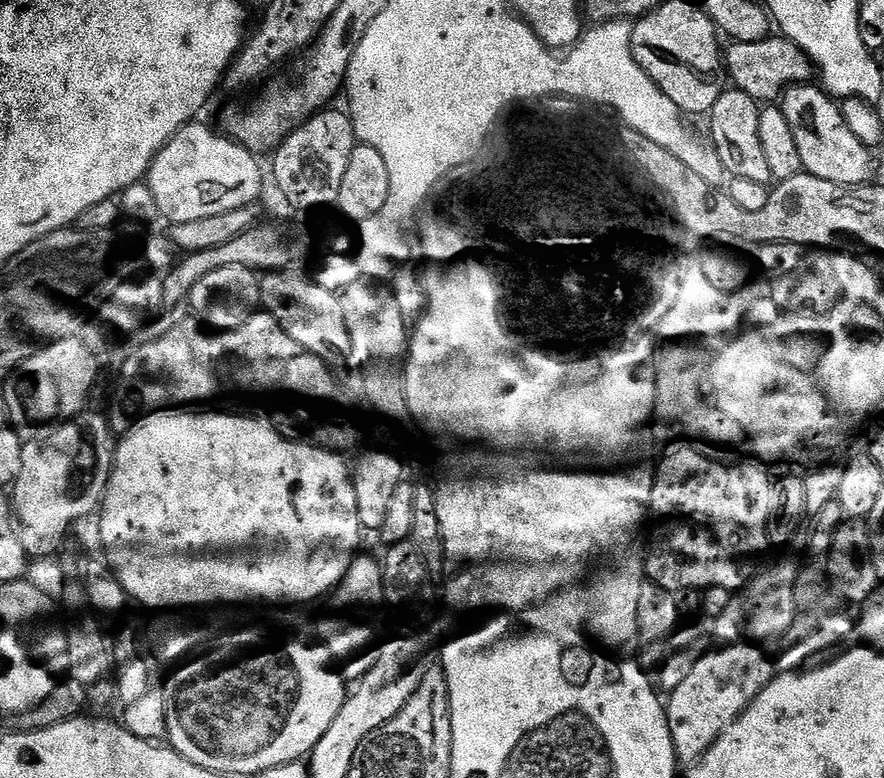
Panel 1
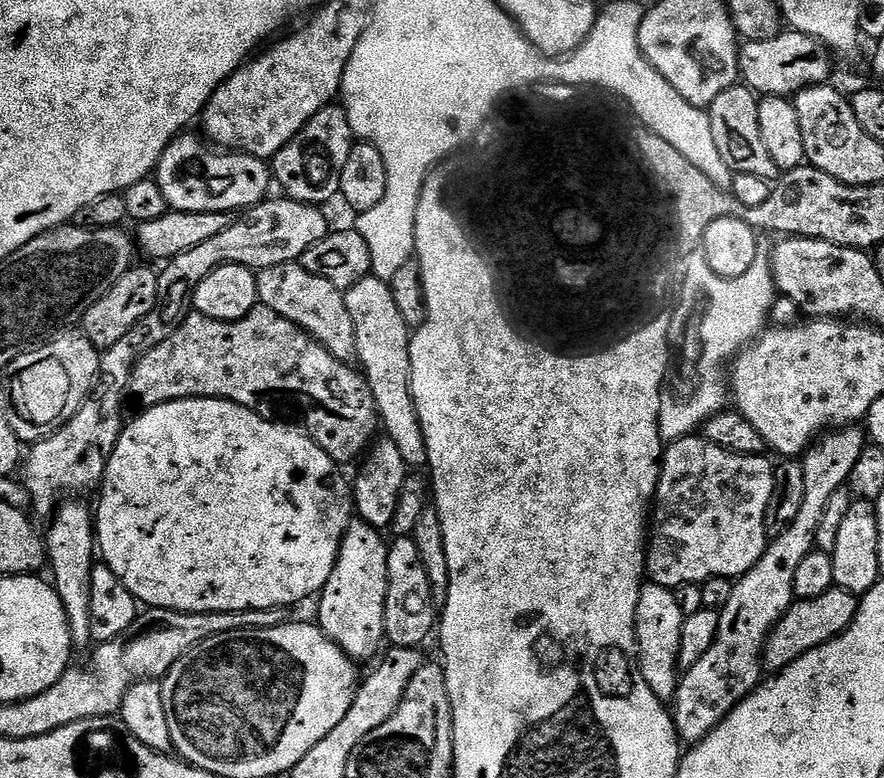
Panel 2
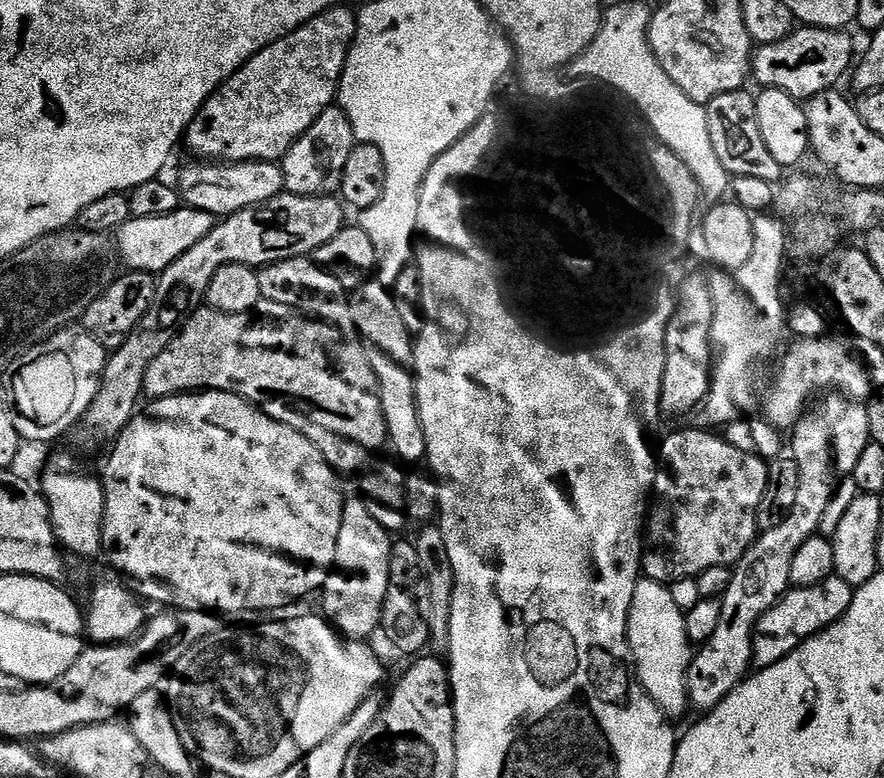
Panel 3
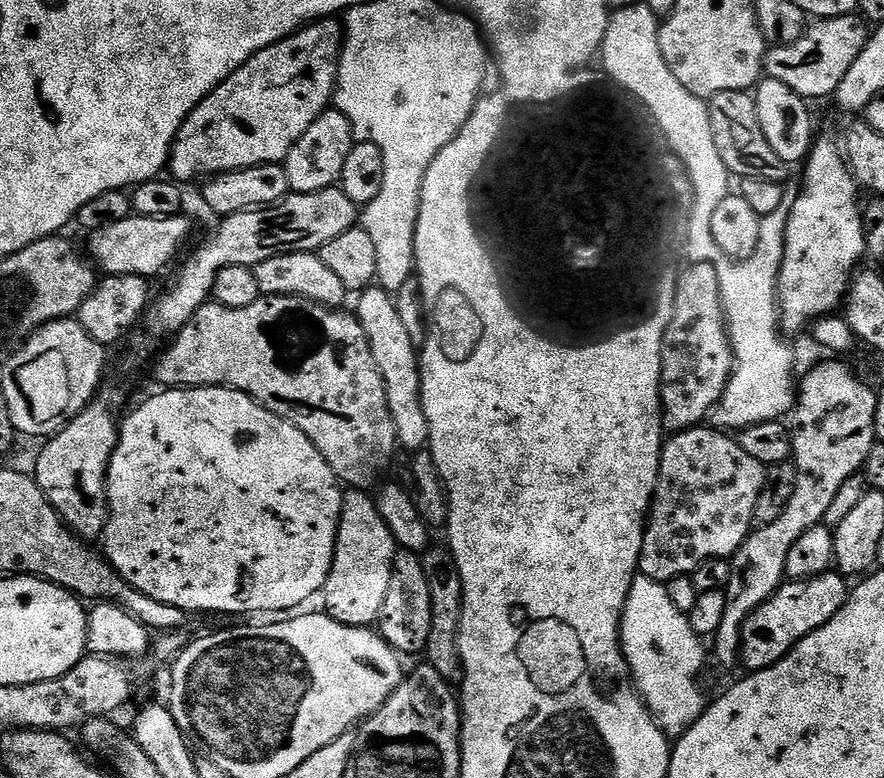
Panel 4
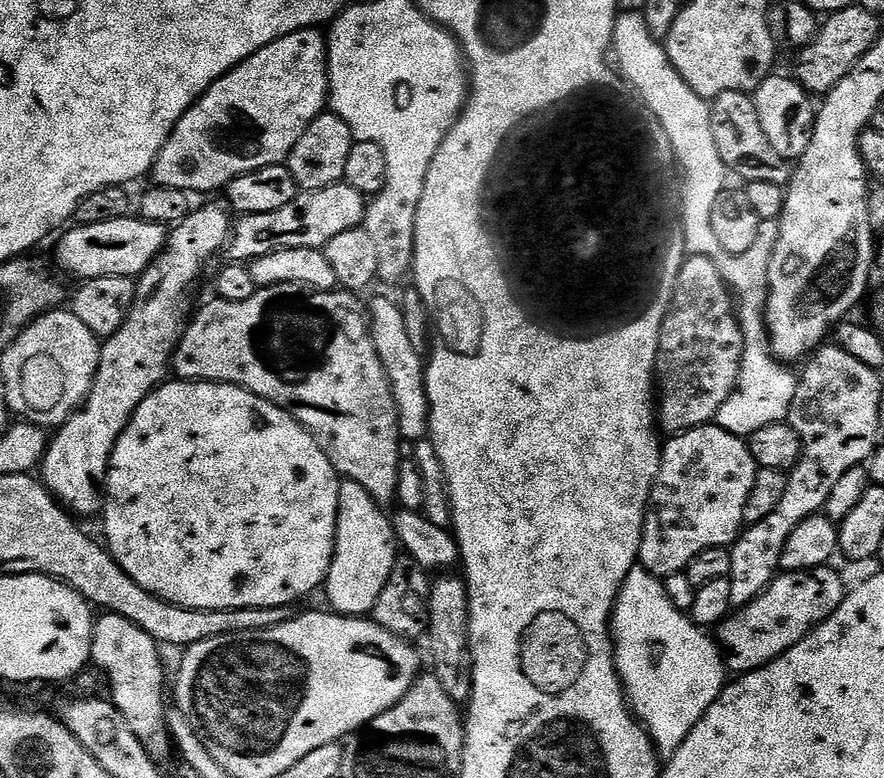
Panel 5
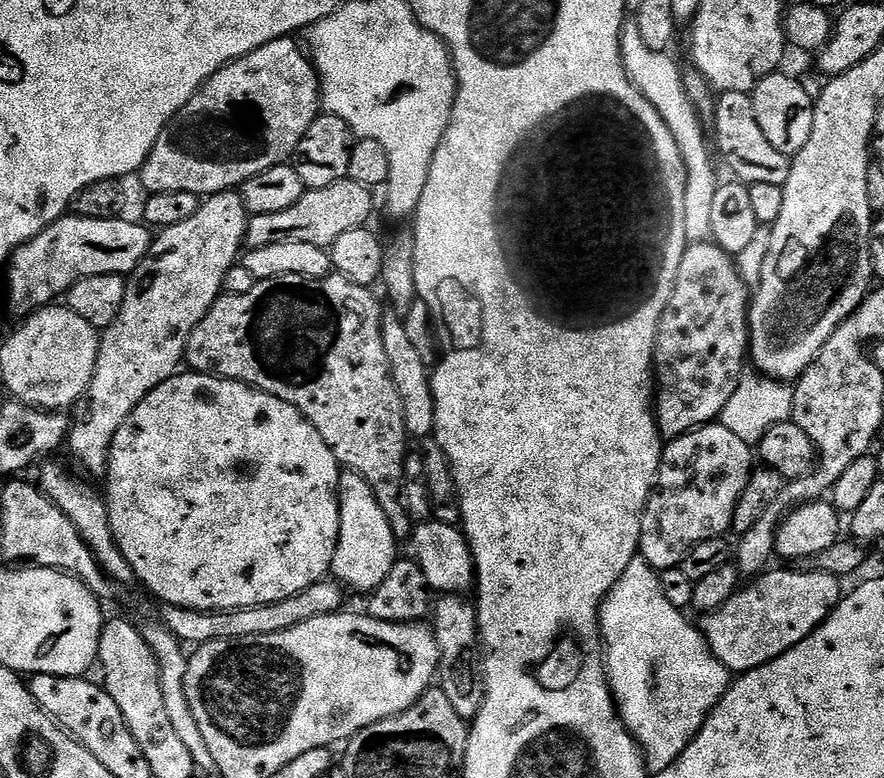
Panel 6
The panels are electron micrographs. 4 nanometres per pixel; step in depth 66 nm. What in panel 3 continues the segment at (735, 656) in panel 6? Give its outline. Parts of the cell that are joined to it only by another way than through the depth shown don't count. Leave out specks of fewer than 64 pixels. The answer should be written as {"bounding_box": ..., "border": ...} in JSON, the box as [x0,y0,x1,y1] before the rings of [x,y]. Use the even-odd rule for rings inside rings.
{"bounding_box":[752,574,853,669],"border":[[[835,574],[828,576],[809,588],[789,587],[784,599],[779,600],[773,608],[766,610],[756,623],[752,635],[752,663],[757,669],[774,666],[774,662],[782,662],[786,654],[790,654],[798,646],[805,644],[809,638],[826,630],[838,618],[846,614],[852,605],[853,587]]]}

